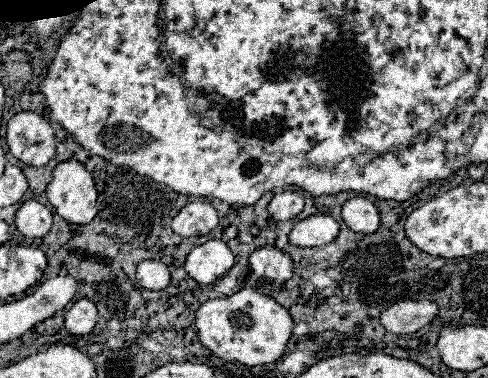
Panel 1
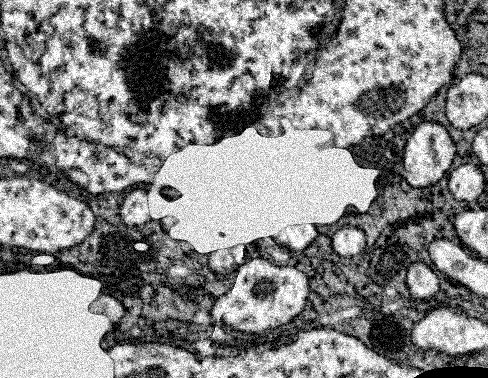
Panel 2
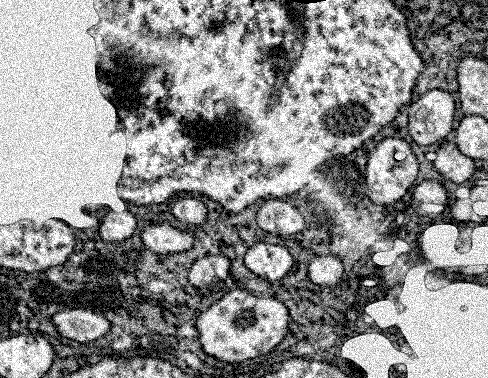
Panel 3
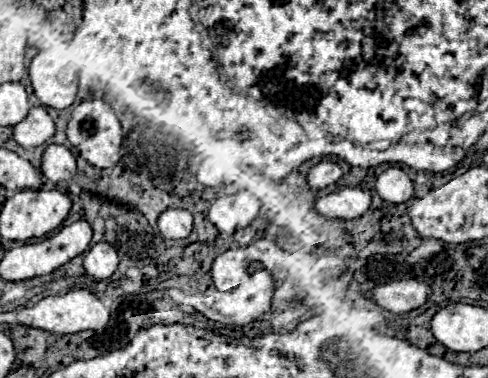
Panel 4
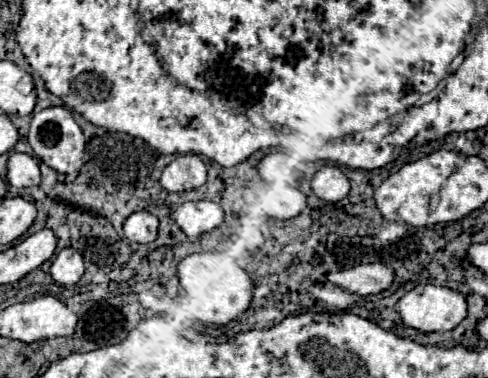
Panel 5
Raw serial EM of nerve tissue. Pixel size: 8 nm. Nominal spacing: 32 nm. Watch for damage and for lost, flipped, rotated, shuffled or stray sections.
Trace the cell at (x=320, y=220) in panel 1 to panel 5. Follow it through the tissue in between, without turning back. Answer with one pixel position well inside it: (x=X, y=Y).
(x=283, y=202)

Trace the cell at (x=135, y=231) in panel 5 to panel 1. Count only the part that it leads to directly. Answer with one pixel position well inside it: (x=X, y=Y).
(x=152, y=275)

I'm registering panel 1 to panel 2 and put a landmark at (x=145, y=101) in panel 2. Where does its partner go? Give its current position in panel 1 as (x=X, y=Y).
(x=349, y=110)

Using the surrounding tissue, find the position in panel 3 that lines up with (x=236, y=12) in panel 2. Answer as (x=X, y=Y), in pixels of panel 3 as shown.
(x=197, y=16)

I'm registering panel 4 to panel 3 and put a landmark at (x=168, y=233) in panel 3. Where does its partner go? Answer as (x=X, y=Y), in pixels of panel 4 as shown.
(x=346, y=194)

